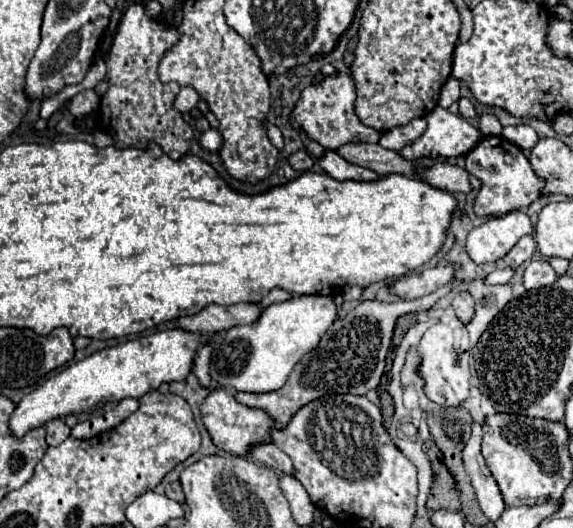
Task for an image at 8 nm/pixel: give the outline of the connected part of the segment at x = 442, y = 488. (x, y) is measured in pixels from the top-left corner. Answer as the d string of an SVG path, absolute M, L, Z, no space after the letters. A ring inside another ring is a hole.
M431 438L425 440L423 448L425 448L425 454L431 460L431 468L433 468L433 476L435 476L427 504L425 504L427 510L441 510L441 508L443 510L459 510L461 504L459 504L459 498L457 498L455 480L449 474L449 470L445 468L439 448L435 446L435 442Z

